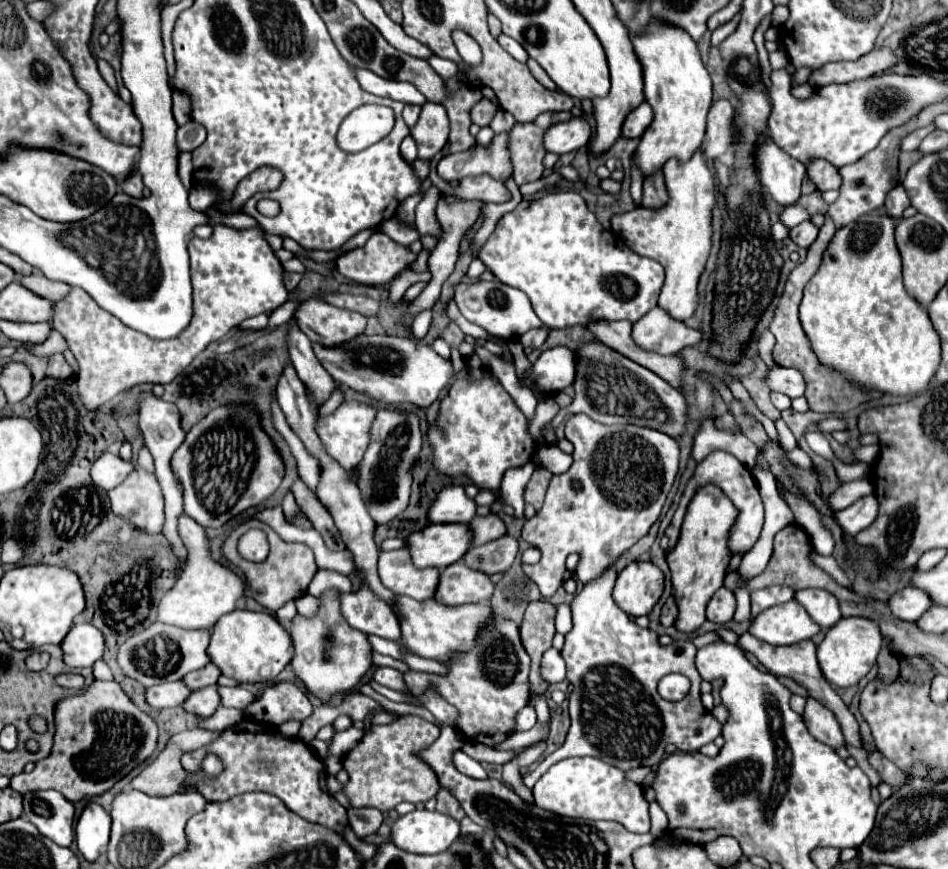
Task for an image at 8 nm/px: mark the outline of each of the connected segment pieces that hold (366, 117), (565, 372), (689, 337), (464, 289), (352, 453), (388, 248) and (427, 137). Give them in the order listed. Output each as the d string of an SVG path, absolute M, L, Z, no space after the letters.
M362 105L350 113L338 131L338 147L342 151L362 151L390 133L394 127L394 111L380 105Z
M558 345L544 351L532 365L530 377L530 389L536 389L540 393L562 391L576 379L576 351L566 345Z
M654 307L646 317L634 323L632 329L634 343L640 349L648 349L662 355L672 355L684 347L698 345L702 333L688 329L686 323L672 319L660 307Z
M478 279L476 283L458 283L454 287L454 301L456 301L460 313L470 323L476 323L476 325L484 327L486 331L490 331L496 337L518 339L520 335L524 335L530 329L546 327L536 317L536 313L532 311L532 305L530 305L528 297L522 291L518 291L514 287L508 287L498 279L494 279L494 281Z
M350 401L350 403L342 403L332 415L324 417L324 421L316 421L316 431L322 439L322 443L326 445L328 455L332 455L346 471L354 469L360 463L360 459L368 447L368 441L370 441L368 431L370 431L370 423L372 423L374 415L376 415L376 409L372 409L364 403Z
M374 233L364 247L342 253L336 259L336 271L362 285L384 285L414 259L408 247L394 243L384 233Z
M424 103L418 125L410 129L418 145L418 159L430 161L448 141L448 115L438 103Z

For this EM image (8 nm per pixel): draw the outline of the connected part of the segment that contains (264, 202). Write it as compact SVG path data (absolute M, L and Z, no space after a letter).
M261 199L257 204L257 208L260 213L267 216L275 216L280 212L279 203L271 199Z

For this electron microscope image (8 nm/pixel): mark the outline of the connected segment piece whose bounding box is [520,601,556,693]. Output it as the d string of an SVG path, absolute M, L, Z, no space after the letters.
M534 601L528 605L522 625L520 625L522 645L532 657L532 671L530 671L530 691L532 693L544 693L550 687L546 685L546 681L542 681L540 661L542 661L544 651L552 647L552 637L556 633L554 613L556 613L556 607L552 603Z

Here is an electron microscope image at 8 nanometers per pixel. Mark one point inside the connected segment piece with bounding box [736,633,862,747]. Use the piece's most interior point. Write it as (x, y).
(798, 661)

